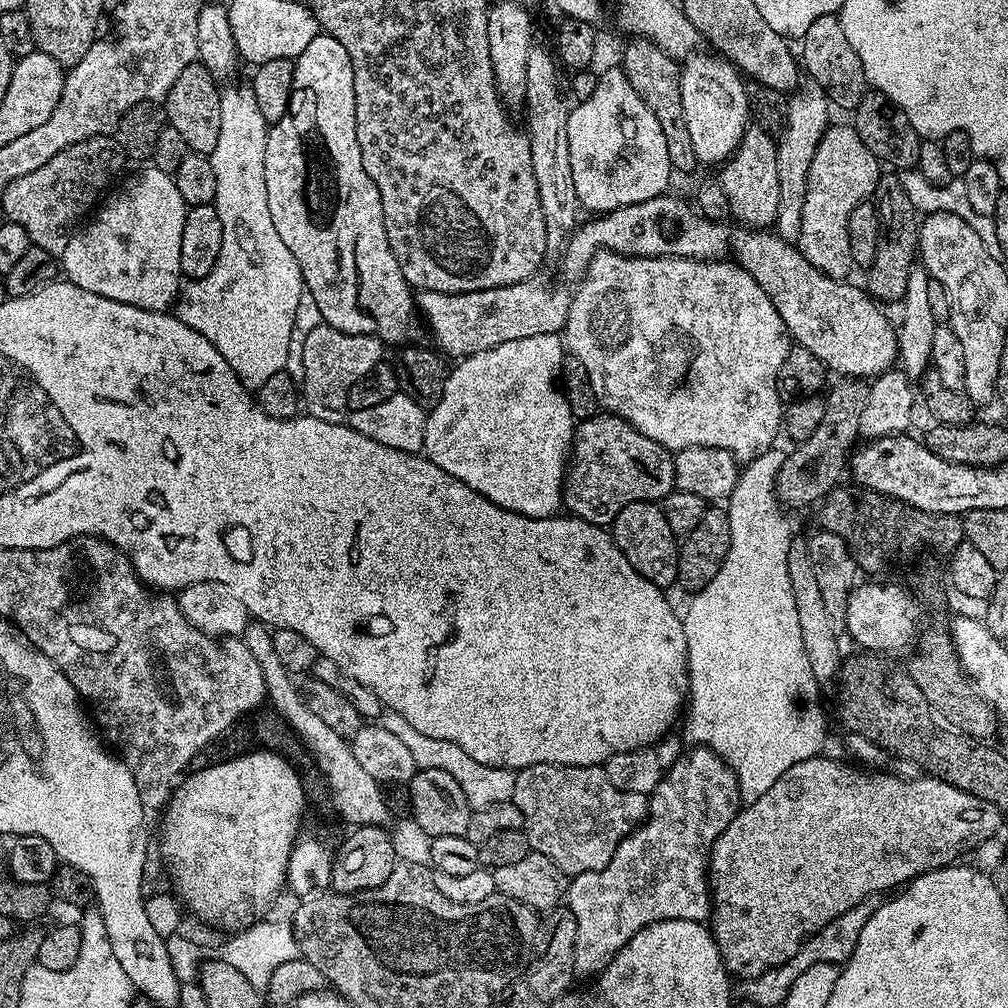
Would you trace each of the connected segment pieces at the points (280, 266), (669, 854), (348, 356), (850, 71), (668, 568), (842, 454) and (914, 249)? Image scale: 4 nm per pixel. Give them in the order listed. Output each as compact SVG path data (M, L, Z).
M225 87L220 93L220 109L222 110L222 130L218 130L218 146L214 146L214 150L210 153L210 159L214 166L214 182L216 183L214 203L218 210L218 218L222 218L222 250L218 250L218 262L214 262L214 270L210 270L210 274L206 274L206 278L189 280L183 285L174 312L182 322L186 322L186 326L190 326L190 330L198 330L198 334L202 334L202 338L206 338L206 342L214 345L218 354L222 354L222 358L226 358L226 362L230 362L234 374L238 374L238 378L245 388L259 390L262 382L266 382L266 378L271 378L272 375L283 372L288 367L288 351L292 345L290 334L294 330L294 310L298 310L298 298L306 289L302 270L298 270L298 262L294 262L294 254L290 254L290 250L286 250L286 242L282 242L278 230L274 230L274 221L270 218L270 205L266 202L266 166L264 165L270 126L262 118L262 110L258 110L258 102L254 102L251 87L228 89Z
M703 746L693 747L693 752L677 758L667 765L664 777L648 796L648 816L614 850L610 862L601 872L583 872L571 877L566 884L566 908L576 924L574 934L574 973L588 978L600 975L601 970L646 926L663 920L709 919L710 873L708 858L716 839L730 826L730 822L742 807L740 787L736 775L724 763L724 759Z
M321 323L306 334L306 342L299 344L304 367L302 381L302 408L307 415L341 423L349 411L348 395L350 386L362 378L378 363L385 359L386 345L379 336L366 334L346 334L342 330L334 330L329 324Z
M839 15L814 18L810 30L799 41L798 56L802 61L802 68L810 75L811 83L818 85L828 98L829 105L855 110L858 102L862 102L866 91L866 81L862 62L858 62L858 54L854 54L854 46L850 46L846 33L840 25Z
M651 500L642 502L630 502L630 506L623 508L619 514L613 518L610 531L612 541L619 546L622 554L654 586L665 590L671 589L671 584L677 583L676 575L678 574L678 558L680 550L678 547L678 537L670 530L670 525L666 522L666 514L659 503Z
M844 378L823 397L824 420L810 438L799 441L793 452L789 451L782 462L776 479L776 497L785 509L808 508L819 505L824 497L841 483L846 476L850 453L860 436L862 409L866 407L869 385L860 378Z
M896 174L881 175L876 184L874 203L880 219L880 241L876 247L874 262L866 269L866 291L876 302L900 302L906 294L906 278L910 278L910 270L914 266L914 257L918 252L918 214L906 190L902 190L902 182Z

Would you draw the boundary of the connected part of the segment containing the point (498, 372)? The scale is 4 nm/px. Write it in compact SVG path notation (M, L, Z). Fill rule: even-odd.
M534 334L534 338L514 338L514 342L457 359L442 398L425 415L423 455L508 512L535 520L557 515L564 499L564 473L574 431L572 411L558 387L565 355L566 345L559 335Z

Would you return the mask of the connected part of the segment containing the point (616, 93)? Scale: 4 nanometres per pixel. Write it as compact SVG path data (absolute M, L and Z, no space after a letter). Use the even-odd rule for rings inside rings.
M623 67L608 68L603 73L599 73L596 85L594 86L594 94L590 94L590 98L579 101L569 111L568 125L566 126L566 138L570 138L570 174L574 178L574 194L580 200L581 209L592 211L592 214L607 214L613 212L616 208L625 208L631 204L641 204L655 196L665 195L669 191L668 183L674 177L674 169L670 162L670 154L666 154L666 138L662 134L662 126L658 126L658 118L654 118L654 114L650 110L650 106L646 106L646 102L642 102L642 98L638 98L638 90L634 90L634 86L630 86L628 75L624 73Z

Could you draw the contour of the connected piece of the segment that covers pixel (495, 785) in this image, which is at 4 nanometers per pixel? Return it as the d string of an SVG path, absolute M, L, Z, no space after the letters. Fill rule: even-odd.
M385 711L382 723L386 730L390 730L390 734L394 734L394 738L401 740L410 749L410 755L413 756L417 769L446 770L446 774L450 774L450 778L454 778L454 782L462 786L462 794L466 794L466 802L471 808L491 806L494 802L506 802L512 799L516 781L516 772L513 769L482 766L482 762L474 762L474 758L470 758L470 754L466 754L462 746L446 742L442 738L429 738L427 734L414 730L414 726L410 726L410 722L402 718L402 714Z

